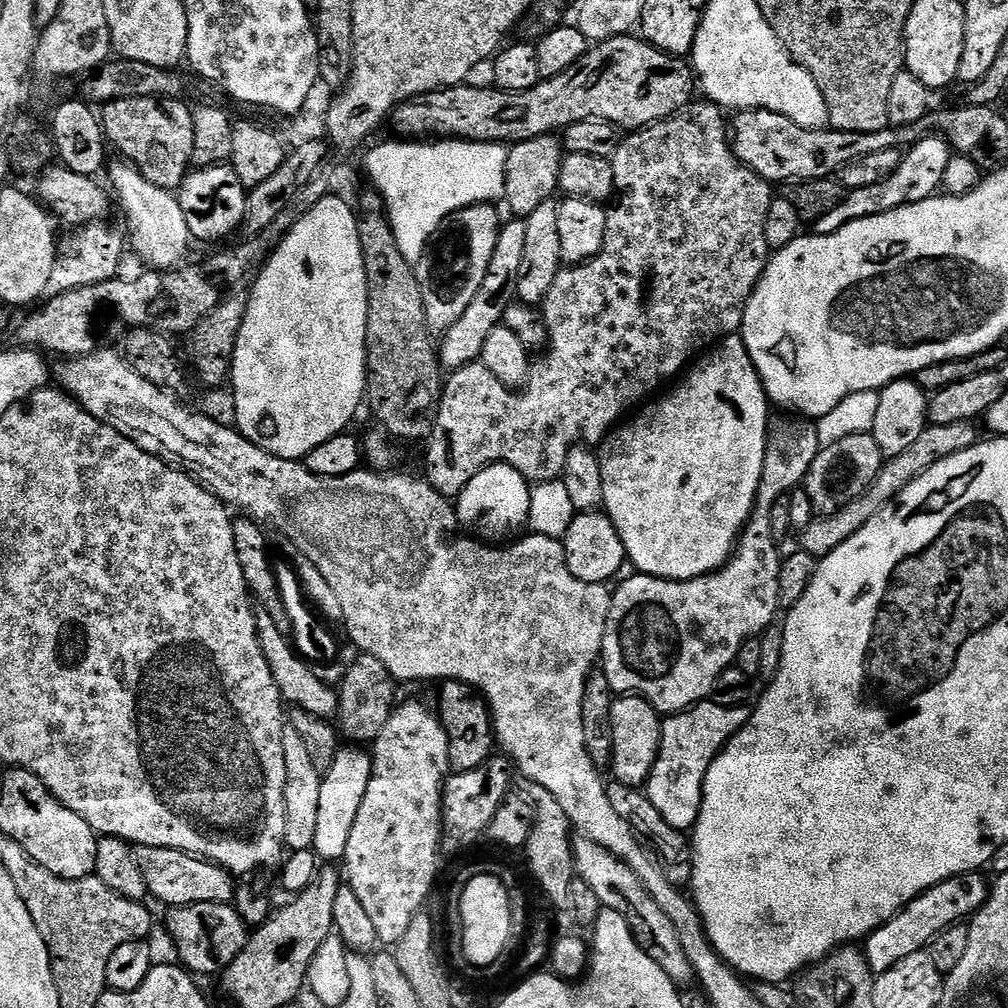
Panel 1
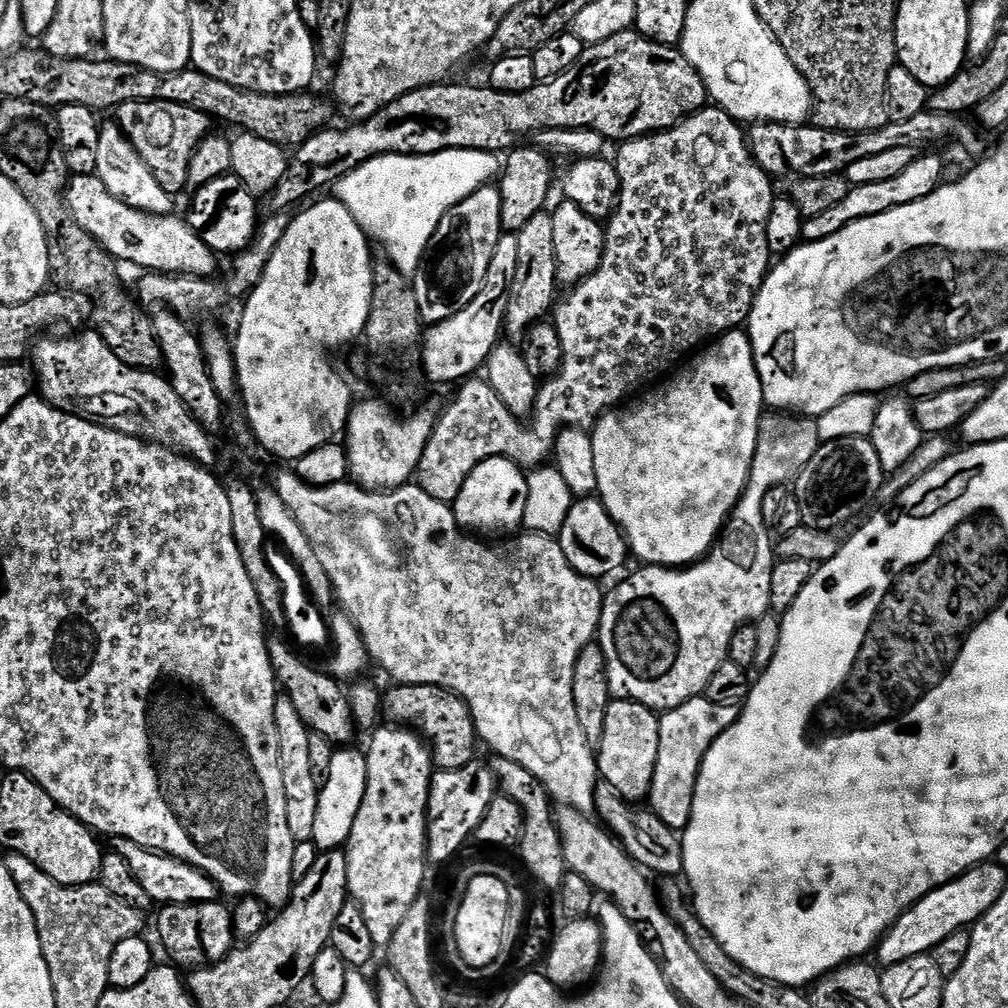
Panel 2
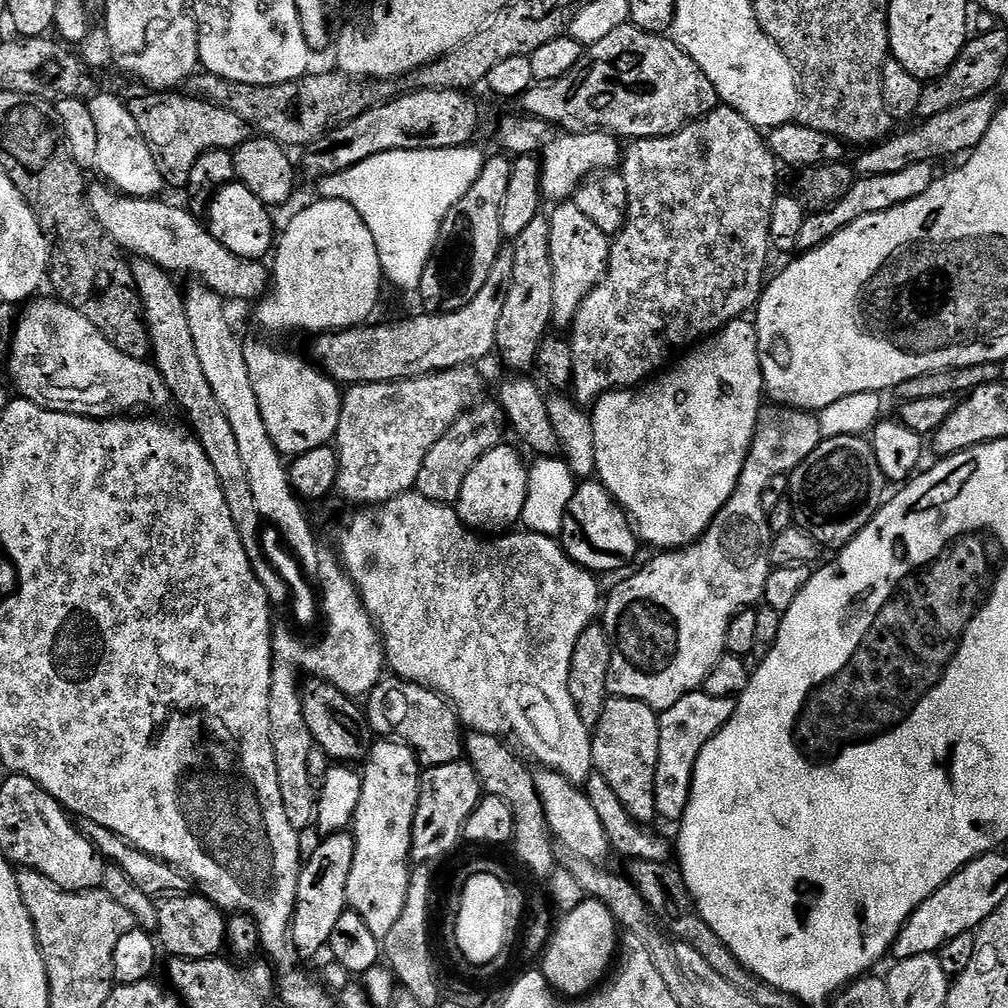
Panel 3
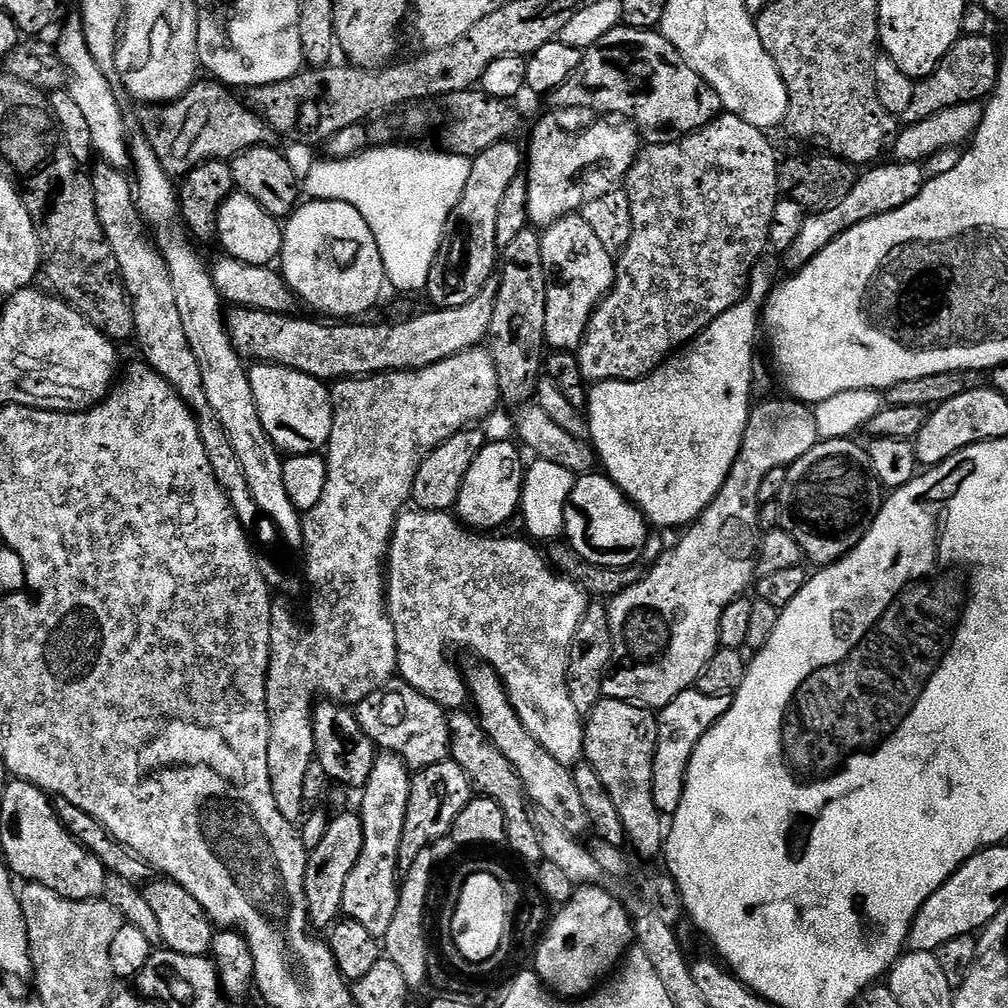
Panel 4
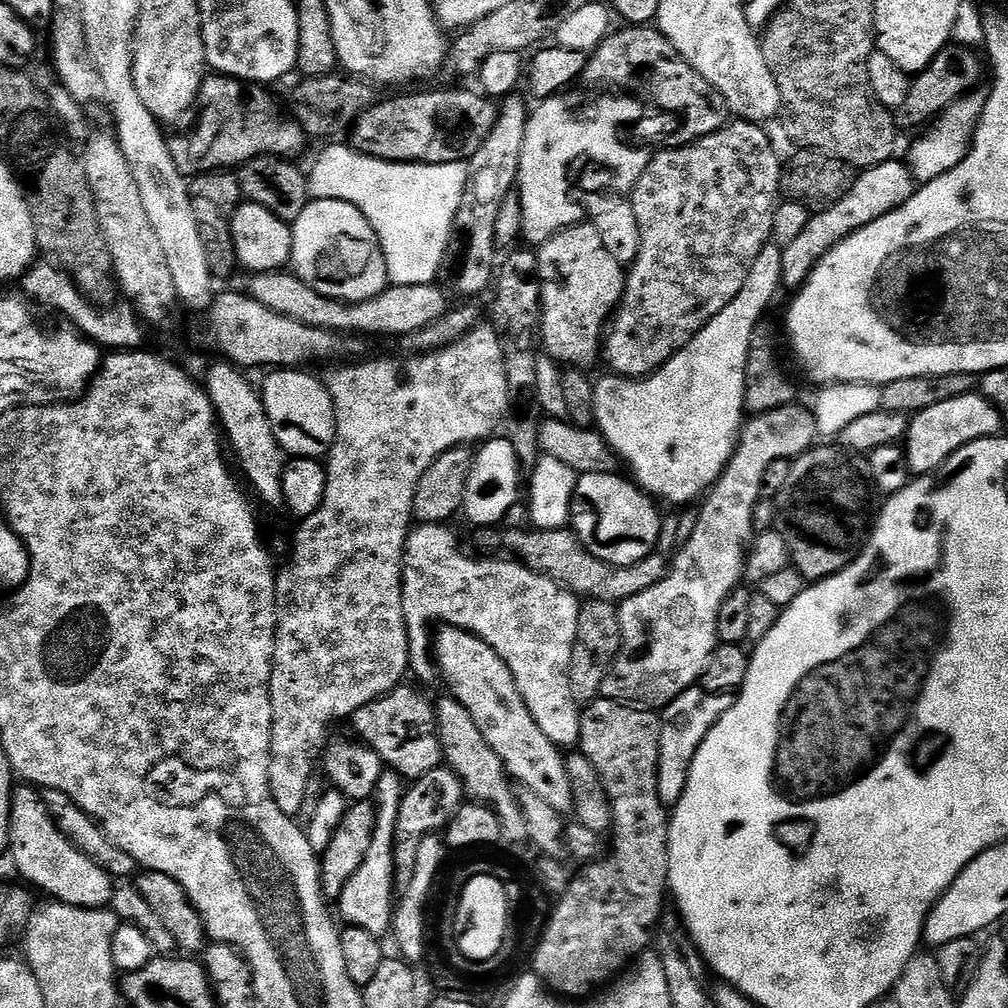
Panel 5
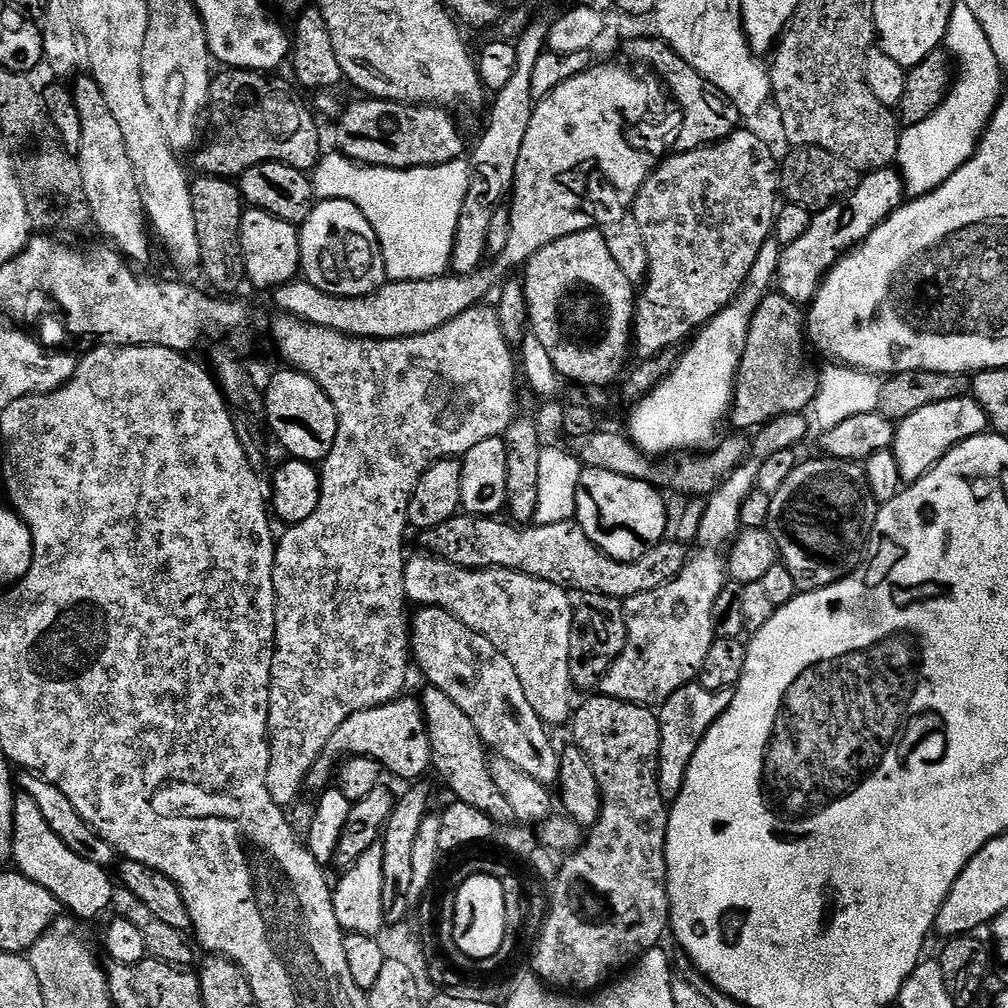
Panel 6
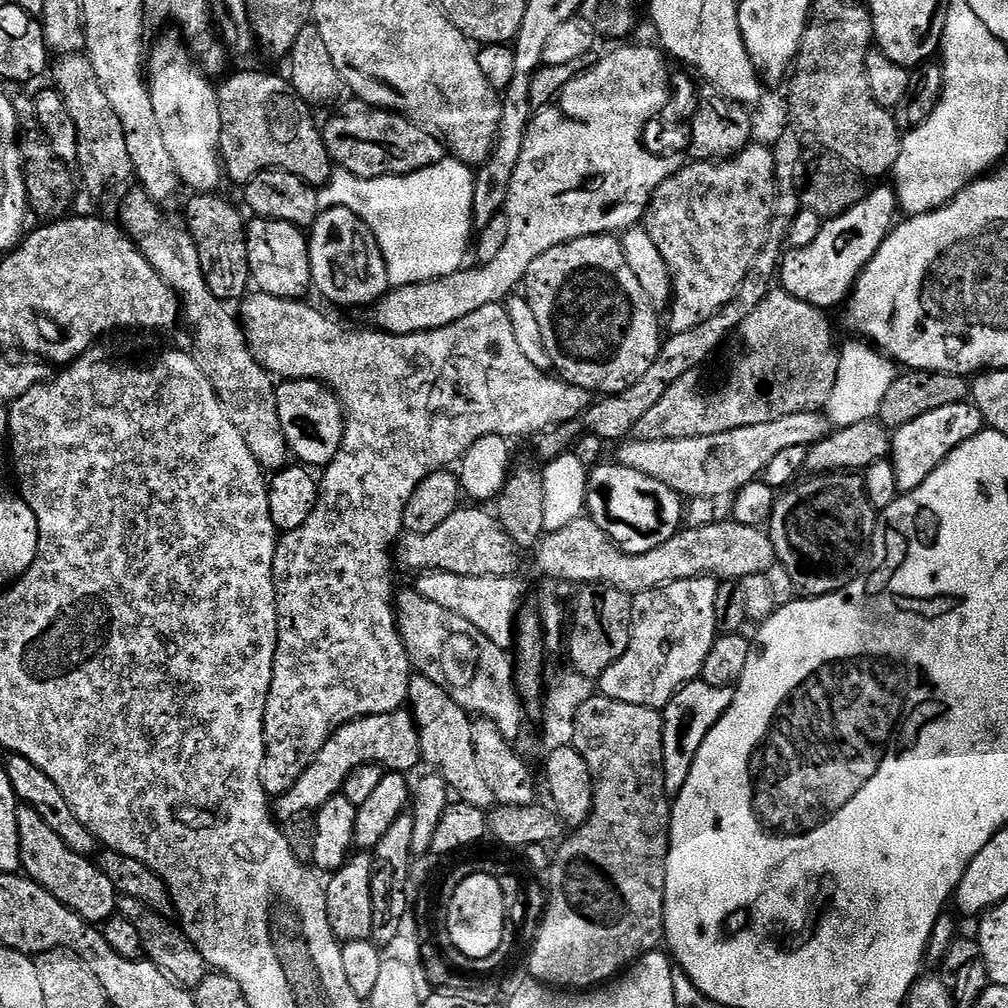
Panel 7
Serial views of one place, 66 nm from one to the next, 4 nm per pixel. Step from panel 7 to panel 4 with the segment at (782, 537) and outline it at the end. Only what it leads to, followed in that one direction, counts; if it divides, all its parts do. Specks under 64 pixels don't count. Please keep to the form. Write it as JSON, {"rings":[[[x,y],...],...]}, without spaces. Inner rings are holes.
{"rings":[[[852,438],[820,440],[788,468],[788,477],[780,491],[779,527],[788,531],[794,542],[798,542],[798,546],[804,551],[804,560],[813,560],[816,566],[833,564],[853,552],[858,542],[862,542],[862,538],[870,530],[886,499],[886,489],[874,474],[874,466],[870,466],[867,447],[863,443],[855,444],[856,442]]]}

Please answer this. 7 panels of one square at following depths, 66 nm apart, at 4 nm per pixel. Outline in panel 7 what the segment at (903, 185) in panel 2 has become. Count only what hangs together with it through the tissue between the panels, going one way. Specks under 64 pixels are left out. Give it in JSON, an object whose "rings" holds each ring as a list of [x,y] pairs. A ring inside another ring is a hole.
{"rings":[[[891,187],[876,188],[873,192],[871,189],[858,206],[850,206],[850,210],[840,216],[825,219],[818,238],[814,238],[810,246],[783,253],[778,269],[779,287],[816,308],[831,310],[835,304],[843,305],[851,297],[856,280],[870,258],[878,254],[882,242],[892,231],[896,212],[898,201]]]}

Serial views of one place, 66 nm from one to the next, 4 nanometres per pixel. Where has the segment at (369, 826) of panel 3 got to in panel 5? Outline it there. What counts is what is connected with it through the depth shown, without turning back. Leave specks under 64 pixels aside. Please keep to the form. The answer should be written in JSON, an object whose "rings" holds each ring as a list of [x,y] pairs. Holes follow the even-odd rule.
{"rings":[[[385,770],[376,787],[374,803],[376,806],[376,825],[374,838],[370,838],[370,850],[366,850],[366,858],[362,858],[362,866],[354,870],[354,878],[346,882],[338,901],[340,907],[339,919],[345,925],[361,928],[369,934],[384,938],[389,935],[394,911],[394,885],[392,874],[394,870],[393,846],[394,826],[398,822],[398,806],[404,797],[406,784],[401,777],[391,770]]]}

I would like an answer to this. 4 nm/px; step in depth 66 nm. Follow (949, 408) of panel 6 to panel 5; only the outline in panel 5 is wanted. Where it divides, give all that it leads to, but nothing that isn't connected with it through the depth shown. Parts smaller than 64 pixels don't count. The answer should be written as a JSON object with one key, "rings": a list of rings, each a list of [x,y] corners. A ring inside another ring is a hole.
{"rings":[[[969,394],[962,398],[950,398],[950,402],[938,402],[938,406],[930,406],[930,410],[917,412],[908,423],[908,435],[902,444],[908,468],[913,477],[926,476],[967,444],[999,437],[1000,427],[1000,412],[983,394]]]}

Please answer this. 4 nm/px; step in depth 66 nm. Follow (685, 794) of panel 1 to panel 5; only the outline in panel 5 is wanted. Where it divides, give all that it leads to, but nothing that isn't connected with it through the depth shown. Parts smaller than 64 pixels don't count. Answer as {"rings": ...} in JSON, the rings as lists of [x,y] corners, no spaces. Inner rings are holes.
{"rings":[[[699,686],[687,688],[664,705],[659,713],[660,745],[658,746],[658,798],[666,806],[675,806],[686,790],[690,766],[710,730],[730,710],[734,696],[730,692],[707,692]]]}

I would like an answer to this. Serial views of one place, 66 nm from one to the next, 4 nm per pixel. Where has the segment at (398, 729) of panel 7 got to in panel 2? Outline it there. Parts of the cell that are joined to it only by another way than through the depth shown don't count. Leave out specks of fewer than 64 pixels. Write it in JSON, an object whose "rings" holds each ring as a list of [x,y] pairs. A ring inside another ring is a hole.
{"rings":[[[398,684],[392,687],[396,688],[383,693],[383,719],[389,725],[403,726],[419,733],[430,745],[432,759],[439,771],[458,770],[477,759],[478,737],[474,718],[461,696],[433,684]]]}

